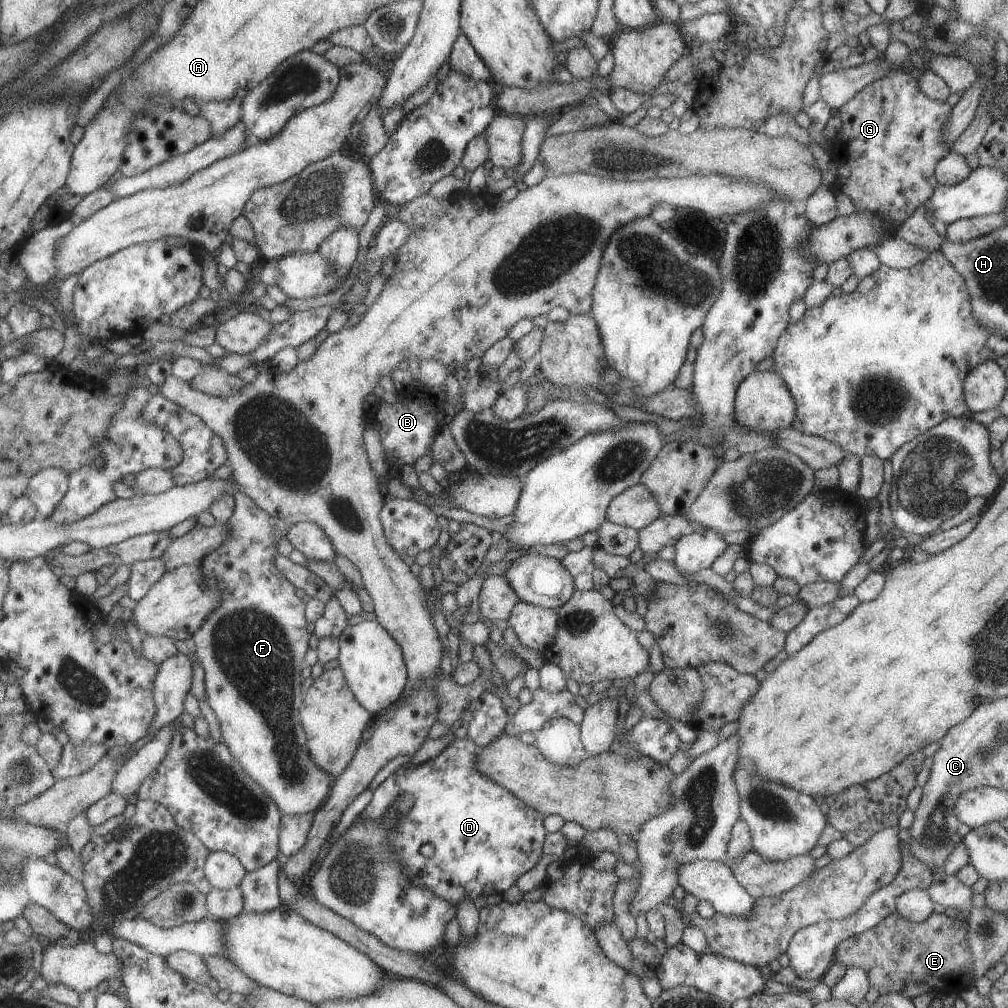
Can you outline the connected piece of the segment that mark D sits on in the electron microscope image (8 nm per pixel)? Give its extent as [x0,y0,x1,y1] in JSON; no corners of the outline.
[358,738,545,906]

